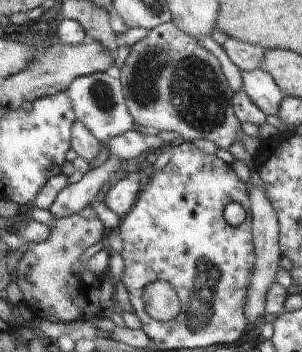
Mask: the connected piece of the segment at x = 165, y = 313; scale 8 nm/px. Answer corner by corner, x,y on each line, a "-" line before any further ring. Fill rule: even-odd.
165,281
145,285
142,289
142,302
148,315
161,322
173,320
181,310
177,293

